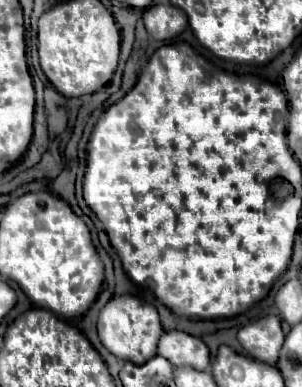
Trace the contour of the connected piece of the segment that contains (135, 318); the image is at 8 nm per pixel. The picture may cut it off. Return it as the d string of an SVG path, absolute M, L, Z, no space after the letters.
M113 296L101 310L97 320L97 332L103 346L121 360L129 360L133 364L145 364L151 356L157 354L157 342L163 334L157 308L145 300L135 296Z

